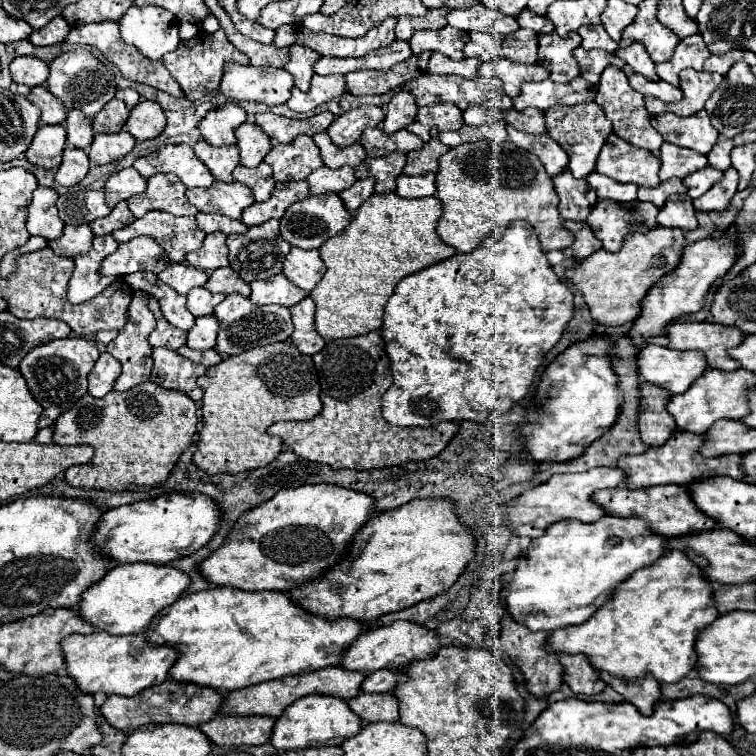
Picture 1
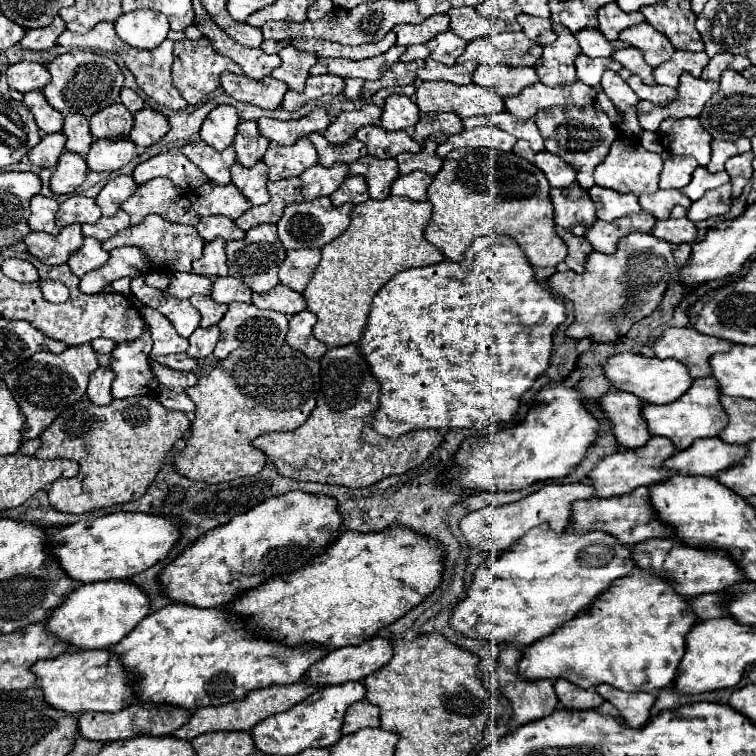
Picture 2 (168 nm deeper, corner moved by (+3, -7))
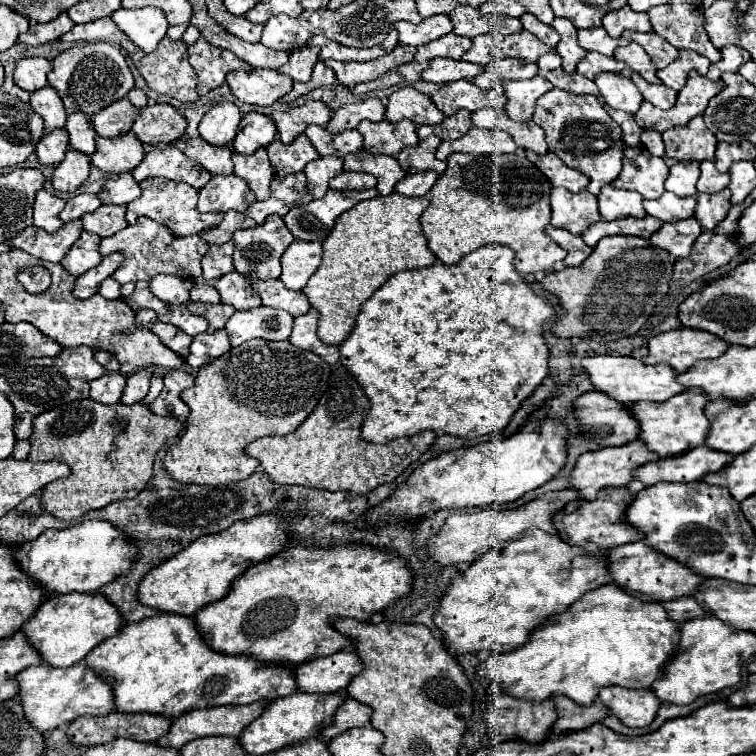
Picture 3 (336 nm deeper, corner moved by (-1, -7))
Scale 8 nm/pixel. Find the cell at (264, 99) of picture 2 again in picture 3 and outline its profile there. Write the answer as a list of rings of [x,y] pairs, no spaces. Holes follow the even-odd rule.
[[[274,69],[232,71],[226,75],[230,91],[250,105],[272,105],[292,91],[292,79]]]

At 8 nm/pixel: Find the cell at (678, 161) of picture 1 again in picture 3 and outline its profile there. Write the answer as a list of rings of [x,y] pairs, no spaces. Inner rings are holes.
[[[676,163],[670,167],[670,175],[666,179],[666,191],[676,195],[696,195],[696,181],[700,177],[700,163]]]

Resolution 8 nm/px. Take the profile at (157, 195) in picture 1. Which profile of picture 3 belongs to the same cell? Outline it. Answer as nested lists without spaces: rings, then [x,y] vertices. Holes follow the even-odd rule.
[[[154,177],[146,179],[140,183],[142,195],[128,203],[128,213],[126,219],[128,223],[136,223],[140,217],[150,217],[158,223],[164,223],[176,237],[186,237],[186,235],[196,235],[202,229],[214,227],[222,221],[222,213],[200,213],[198,211],[198,191],[186,183],[176,183],[164,177]]]

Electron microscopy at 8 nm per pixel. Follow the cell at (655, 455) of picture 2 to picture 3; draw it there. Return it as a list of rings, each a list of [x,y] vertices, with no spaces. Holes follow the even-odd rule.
[[[636,439],[628,445],[622,445],[622,447],[604,447],[604,449],[580,455],[576,469],[572,471],[572,477],[570,477],[570,485],[580,491],[582,499],[592,501],[592,499],[596,499],[596,493],[604,487],[624,487],[630,481],[634,481],[634,471],[650,461],[658,461],[658,455],[654,451],[650,451],[646,447],[646,443],[640,439]]]

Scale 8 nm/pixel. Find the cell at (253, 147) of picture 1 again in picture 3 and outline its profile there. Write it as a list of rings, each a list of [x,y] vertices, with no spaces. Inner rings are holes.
[[[248,113],[242,117],[232,147],[240,155],[252,155],[262,147],[268,147],[274,139],[276,139],[276,125],[268,115]]]

